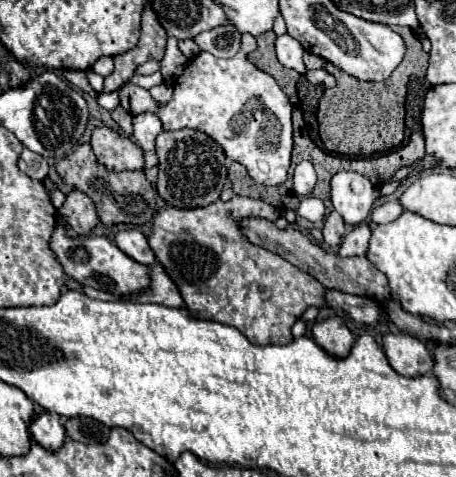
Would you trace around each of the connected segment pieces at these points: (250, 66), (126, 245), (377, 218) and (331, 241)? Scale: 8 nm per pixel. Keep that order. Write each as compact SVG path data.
M242 35L242 47L230 59L218 59L218 57L204 53L204 51L200 55L192 57L184 69L184 75L178 77L174 83L172 99L164 105L154 101L150 97L148 89L142 89L138 85L122 87L120 105L126 111L130 111L132 115L146 113L146 111L154 113L162 121L164 131L176 131L176 129L184 129L184 127L202 129L202 133L206 133L208 137L214 137L214 141L218 141L222 145L228 159L242 163L256 183L280 185L286 181L288 167L290 167L290 151L292 151L290 113L292 113L292 105L290 105L286 93L276 83L276 79L272 75L264 73L262 69L258 69L252 61L248 61L248 53L254 51L254 47L256 47L256 39L252 35Z
M138 229L120 231L114 241L116 241L118 249L122 249L122 251L124 251L128 257L132 257L134 261L138 261L138 263L142 263L142 265L148 265L148 267L156 263L154 251L150 249L146 235L140 233Z
M386 201L386 203L382 203L382 205L378 205L378 207L372 209L372 221L374 221L374 223L390 223L390 221L394 221L402 211L404 211L404 209L402 209L402 205L400 205L398 201Z
M332 211L332 213L324 219L324 229L322 229L322 233L324 233L326 245L340 245L340 243L342 243L342 237L344 237L344 233L346 233L346 223L342 221L342 217L340 217L336 211Z

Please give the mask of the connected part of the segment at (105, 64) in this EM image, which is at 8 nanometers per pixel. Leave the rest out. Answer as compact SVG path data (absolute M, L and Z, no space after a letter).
M100 57L94 65L92 65L92 71L102 75L102 77L108 77L112 73L112 57Z

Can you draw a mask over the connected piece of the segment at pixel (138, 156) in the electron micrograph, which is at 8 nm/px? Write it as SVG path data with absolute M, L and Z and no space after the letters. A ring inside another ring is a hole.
M102 125L98 131L92 133L90 145L94 149L94 155L98 163L106 165L114 171L136 171L144 167L144 155L142 149L126 135L120 135L118 131Z

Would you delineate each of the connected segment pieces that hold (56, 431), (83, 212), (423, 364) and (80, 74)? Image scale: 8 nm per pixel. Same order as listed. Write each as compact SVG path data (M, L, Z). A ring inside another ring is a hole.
M54 413L36 415L30 425L30 433L38 445L42 445L44 449L50 449L50 451L60 449L66 439L66 431L64 431L58 415L54 415Z
M70 191L66 195L66 201L64 201L64 207L60 209L60 213L66 215L68 225L78 235L88 235L98 223L98 215L96 215L92 199L88 195L84 195L82 191Z
M388 333L384 335L384 353L394 371L406 377L426 375L432 371L432 355L424 341L410 337L408 333Z
M64 69L64 71L60 71L62 73L62 77L66 79L66 81L70 81L72 85L76 85L78 89L82 89L84 93L88 93L88 95L92 95L92 97L98 97L98 93L90 87L90 83L88 83L88 77L86 77L86 73L84 71L76 71L76 69Z

